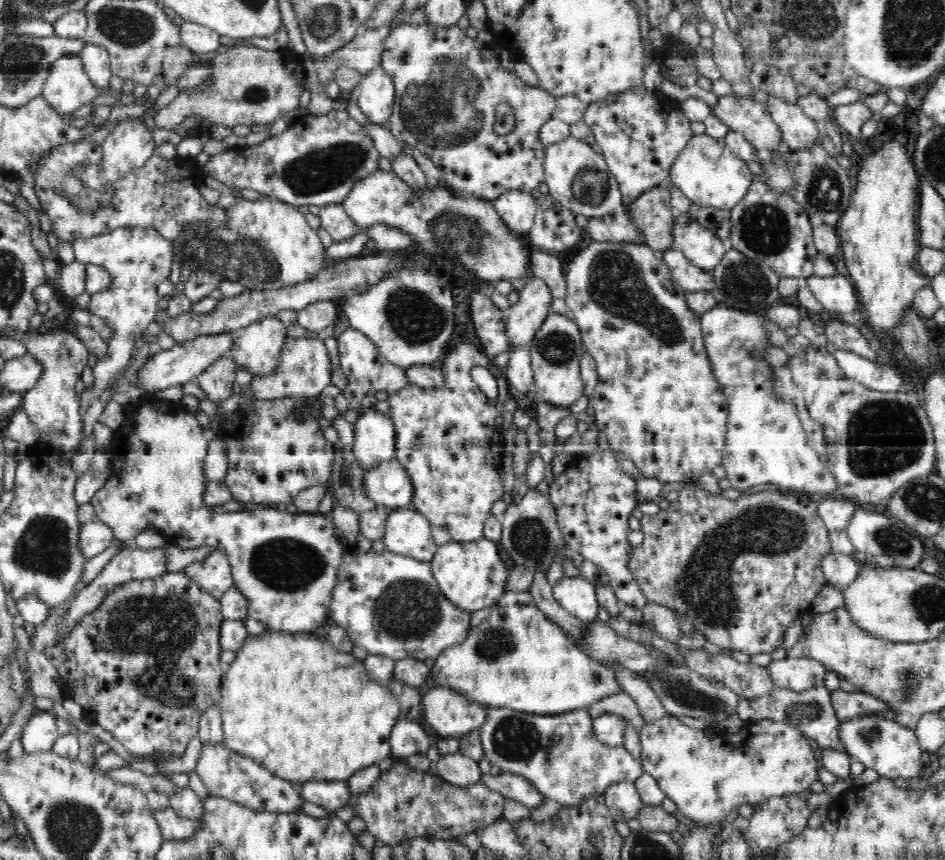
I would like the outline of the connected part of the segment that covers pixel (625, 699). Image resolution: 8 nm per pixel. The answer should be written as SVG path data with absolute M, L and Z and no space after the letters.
M614 693L612 696L602 698L599 703L595 704L590 712L593 716L600 716L608 713L617 714L621 717L626 717L631 726L634 726L636 731L640 732L646 724L641 717L637 706L631 696L626 693Z

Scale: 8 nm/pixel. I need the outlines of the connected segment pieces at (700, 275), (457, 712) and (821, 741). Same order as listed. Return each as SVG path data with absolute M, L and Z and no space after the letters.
M676 248L666 250L664 263L670 269L671 278L680 285L685 292L711 291L716 288L719 278L712 270L702 270L692 265L686 256Z
M434 687L422 696L422 715L441 738L462 737L469 734L473 729L478 730L484 724L487 705L470 701L470 697L464 693L446 687Z
M774 686L768 694L760 696L760 698L741 698L738 703L737 713L746 723L757 722L762 719L786 721L786 723L797 726L798 730L806 737L814 739L820 747L845 752L844 743L840 741L839 736L840 719L832 706L830 690L825 686L812 686L812 688L802 690L802 692Z

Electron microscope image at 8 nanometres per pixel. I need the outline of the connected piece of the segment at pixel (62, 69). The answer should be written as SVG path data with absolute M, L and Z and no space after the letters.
M67 55L52 64L42 95L58 115L72 115L110 87L94 84L85 73L80 56Z

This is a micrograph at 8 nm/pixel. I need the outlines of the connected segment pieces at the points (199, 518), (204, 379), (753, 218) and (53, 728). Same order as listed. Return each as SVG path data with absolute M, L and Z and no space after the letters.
M144 395L140 397L139 401L134 404L126 406L126 416L122 423L122 428L118 430L115 435L115 442L112 446L115 469L112 470L111 479L107 484L90 500L90 504L95 509L95 517L97 521L104 522L114 533L114 538L117 541L126 541L129 539L137 539L139 534L149 529L156 529L165 538L166 545L174 545L180 549L195 549L201 546L216 546L215 550L221 550L226 553L233 571L234 588L244 594L248 600L247 616L260 620L266 624L270 631L284 631L285 633L302 633L309 634L318 626L330 617L330 601L332 594L338 582L337 574L341 567L346 545L341 542L336 533L336 526L329 515L319 513L294 513L280 512L275 506L268 508L260 508L253 512L241 511L236 514L224 514L224 512L213 512L208 508L204 502L204 490L206 490L207 479L204 475L204 462L208 455L209 435L204 432L204 428L200 422L180 404L168 402L167 400L160 400L154 398L152 395Z
M230 356L220 358L196 378L199 387L210 402L224 402L232 396L236 378L236 365Z
M755 179L750 185L746 196L731 208L731 233L727 241L728 246L738 250L747 257L751 264L770 267L781 277L807 278L814 274L814 261L819 251L815 247L812 236L812 223L808 213L792 198L772 190L763 179Z
M52 710L36 711L23 728L22 744L24 752L50 751L58 740L56 715Z

